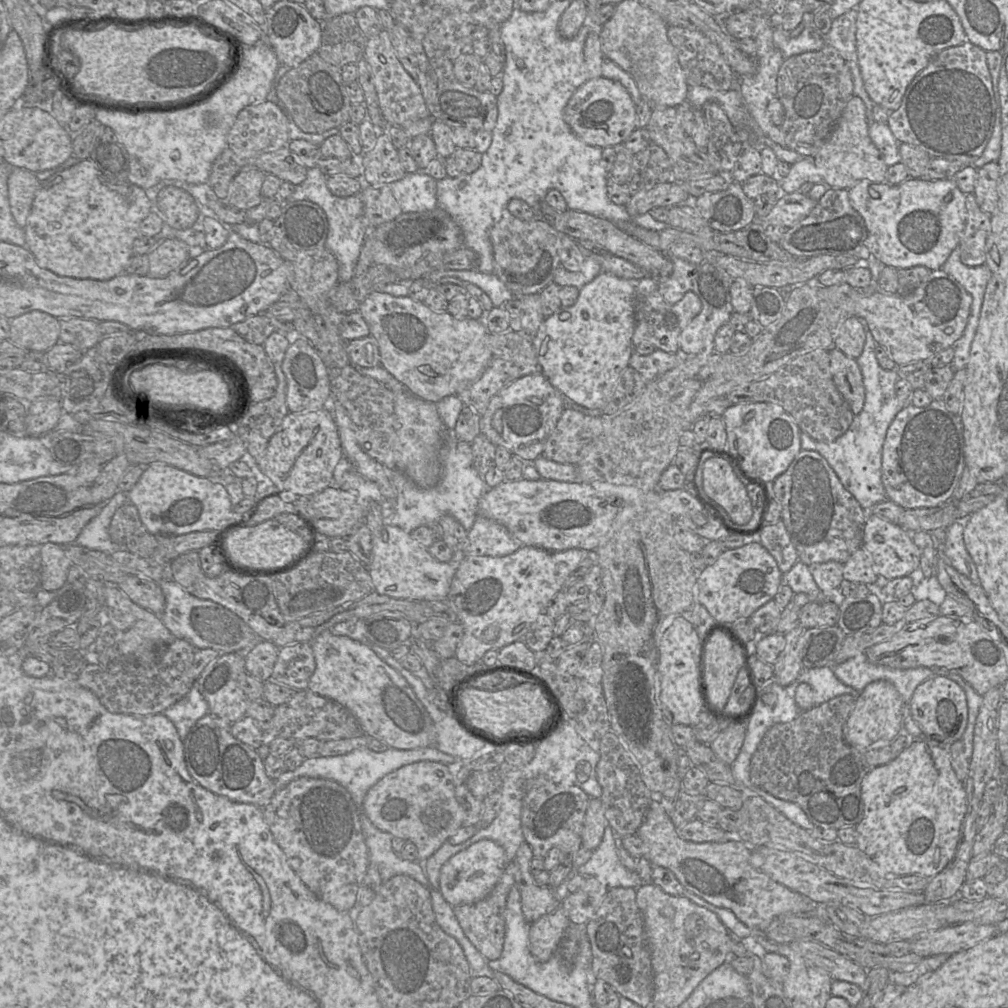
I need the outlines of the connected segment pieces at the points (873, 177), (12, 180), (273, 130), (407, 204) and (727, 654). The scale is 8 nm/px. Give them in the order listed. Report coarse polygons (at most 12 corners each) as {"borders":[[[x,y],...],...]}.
{"borders":[[[852,96],[813,157],[823,182],[885,182],[887,166]],[[14,167],[7,185],[11,214],[23,229],[40,181]],[[271,102],[243,108],[227,147],[251,158],[287,146],[288,118]],[[418,170],[388,185],[403,213],[438,207],[437,180]],[[722,632],[710,639],[705,681],[719,715],[743,669],[740,648]]]}

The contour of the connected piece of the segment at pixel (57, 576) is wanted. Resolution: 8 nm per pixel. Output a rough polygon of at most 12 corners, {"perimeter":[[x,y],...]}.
{"perimeter":[[61,545],[40,546],[41,588],[67,582],[72,562]]}

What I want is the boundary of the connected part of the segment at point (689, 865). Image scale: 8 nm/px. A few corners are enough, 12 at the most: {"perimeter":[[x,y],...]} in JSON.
{"perimeter":[[658,798],[636,835],[652,866],[751,930],[814,914],[736,837],[681,838]]}

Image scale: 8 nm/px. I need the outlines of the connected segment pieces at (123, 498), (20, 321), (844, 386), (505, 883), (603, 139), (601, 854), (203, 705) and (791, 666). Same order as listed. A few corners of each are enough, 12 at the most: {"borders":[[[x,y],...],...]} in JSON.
{"borders":[[[127,493],[115,494],[85,525],[75,544],[112,554],[119,546],[109,526],[127,502]],[[31,311],[9,320],[8,340],[30,352],[59,342],[60,320]],[[829,349],[833,381],[853,414],[865,388],[856,359]],[[507,864],[484,899],[454,907],[467,938],[500,958],[506,903],[518,865]],[[588,80],[564,118],[584,143],[621,145],[635,104],[618,81]],[[607,824],[600,845],[578,869],[608,888],[643,884],[620,861]],[[193,686],[162,713],[184,738],[209,713],[200,690]],[[803,629],[786,633],[785,647],[773,666],[783,687],[796,681],[802,668]]]}

